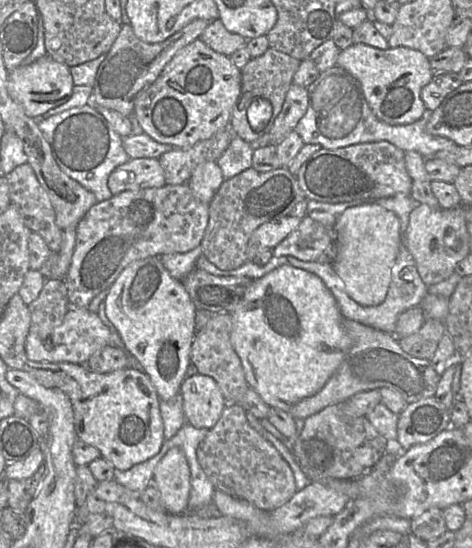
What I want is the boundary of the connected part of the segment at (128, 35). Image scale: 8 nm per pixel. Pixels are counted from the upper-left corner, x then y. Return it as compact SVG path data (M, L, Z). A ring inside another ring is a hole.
M203 19L193 20L165 41L153 44L140 40L130 23L122 23L118 37L98 68L91 104L131 116L135 98L156 81L179 50L200 38L209 23L210 21Z

